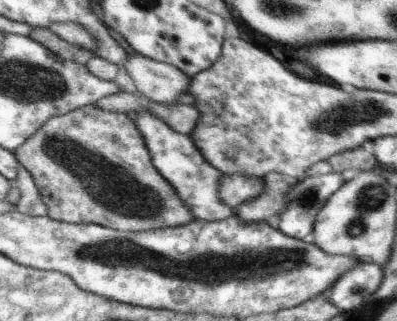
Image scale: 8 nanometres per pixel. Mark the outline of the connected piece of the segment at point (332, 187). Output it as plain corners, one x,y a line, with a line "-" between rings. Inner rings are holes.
337,173
311,175
311,177
305,177
300,182
295,181
295,185
293,185
289,195
290,203
293,203
293,209
289,209
289,213
285,213
285,217
281,217
281,225
277,229
284,234
288,234
289,238
309,240
311,233
315,231
316,215
324,206
325,201
328,200
328,197
333,195
342,185
343,179

